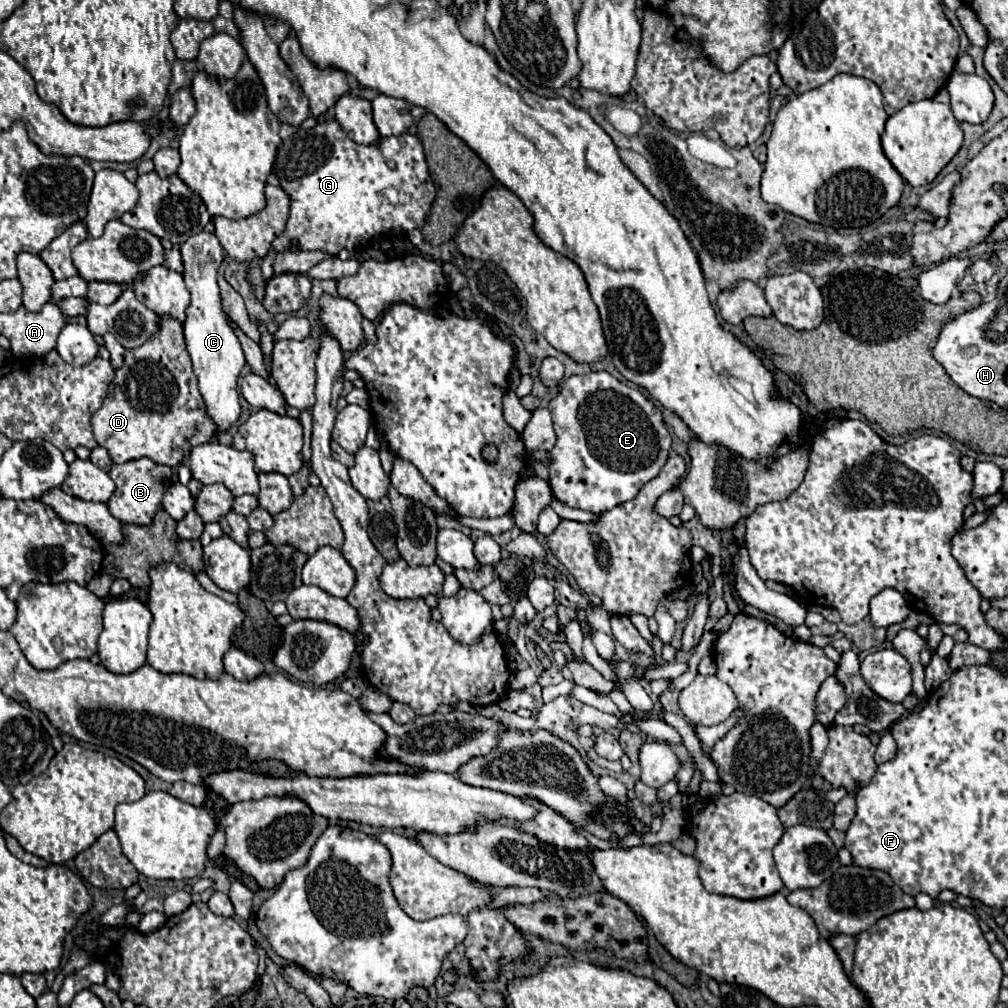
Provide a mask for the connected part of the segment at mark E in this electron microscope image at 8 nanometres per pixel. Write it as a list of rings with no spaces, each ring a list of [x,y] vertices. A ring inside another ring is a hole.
[[[589,372],[563,380],[561,392],[549,402],[549,412],[557,434],[557,442],[549,450],[549,486],[553,494],[571,508],[581,508],[593,514],[611,510],[617,504],[635,498],[639,488],[653,480],[667,462],[671,436],[661,418],[661,410],[639,390],[629,388],[609,372]]]

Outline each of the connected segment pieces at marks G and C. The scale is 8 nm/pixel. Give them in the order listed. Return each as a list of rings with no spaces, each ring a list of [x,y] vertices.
[[[335,120],[319,122],[311,130],[299,128],[281,144],[273,170],[279,176],[279,186],[291,196],[287,228],[273,242],[273,250],[277,252],[289,250],[291,240],[297,240],[301,250],[325,250],[329,254],[339,254],[343,248],[359,250],[379,234],[403,234],[421,228],[435,200],[435,186],[427,170],[421,140],[411,132],[381,138],[375,146],[363,146],[353,142]]]
[[[201,232],[197,236],[191,236],[181,246],[181,258],[185,264],[185,286],[191,292],[191,306],[187,308],[187,320],[183,326],[187,352],[193,362],[193,372],[199,380],[199,392],[205,400],[207,416],[213,420],[213,424],[217,424],[215,436],[219,436],[227,432],[241,416],[237,378],[245,366],[241,344],[231,326],[227,324],[227,314],[221,308],[217,270],[223,262],[223,248],[215,234]]]

